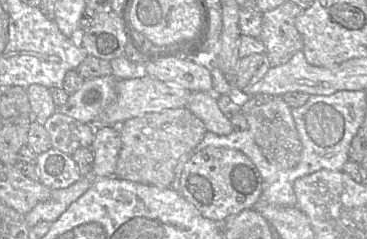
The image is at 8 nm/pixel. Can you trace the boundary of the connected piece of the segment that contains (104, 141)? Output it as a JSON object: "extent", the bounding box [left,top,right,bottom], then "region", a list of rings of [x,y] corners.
{"extent":[91,127,122,178],"region":[[[95,127],[94,141],[91,145],[94,155],[92,178],[115,175],[121,147],[122,141],[118,127]]]}

